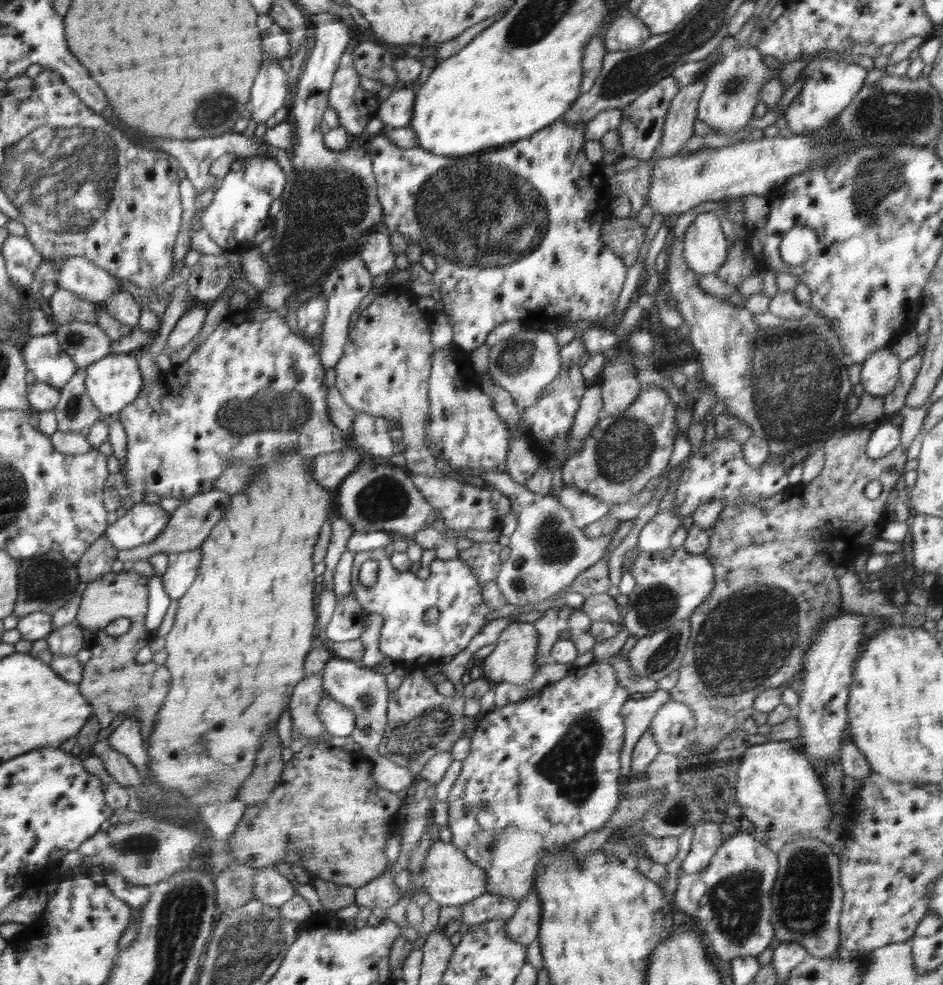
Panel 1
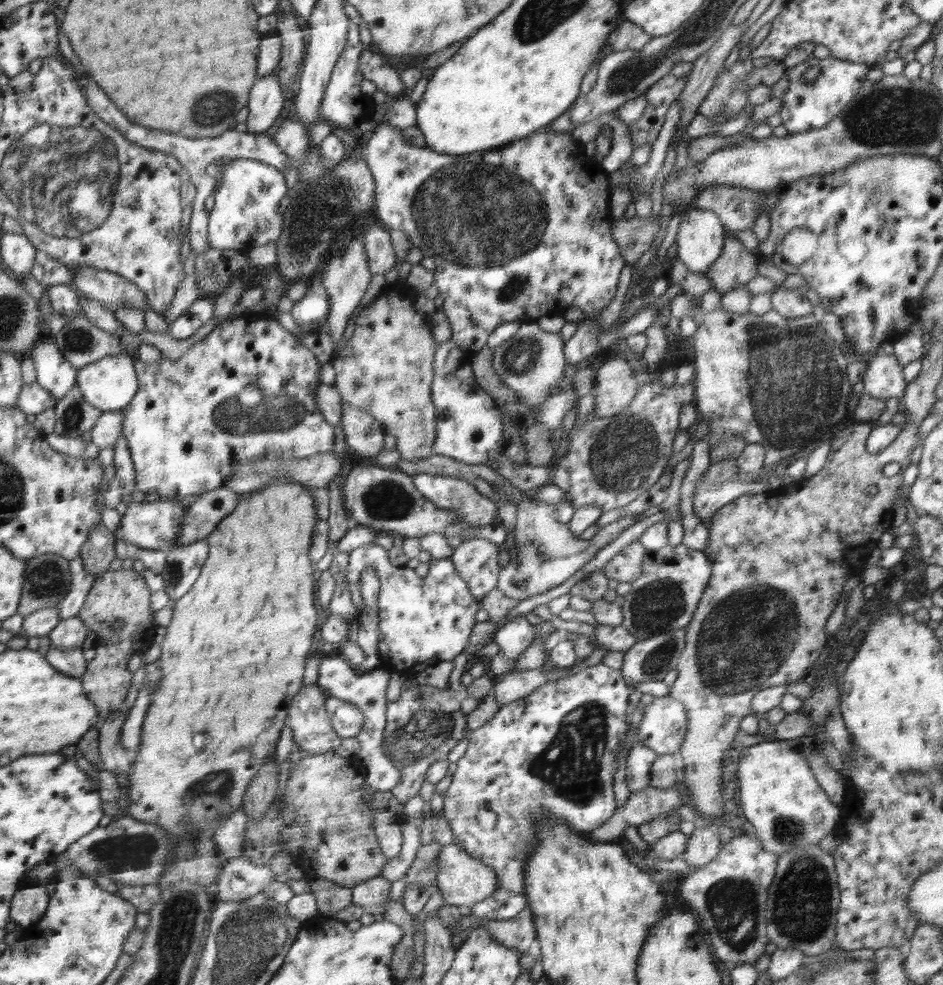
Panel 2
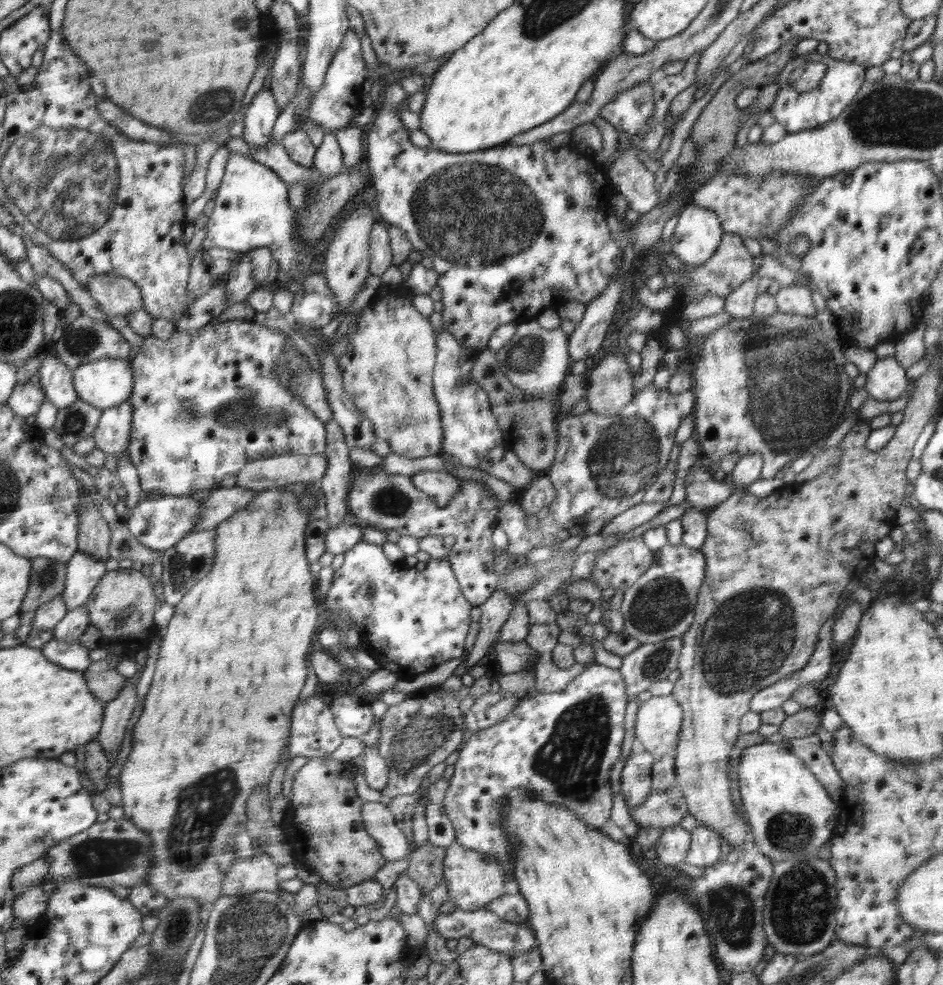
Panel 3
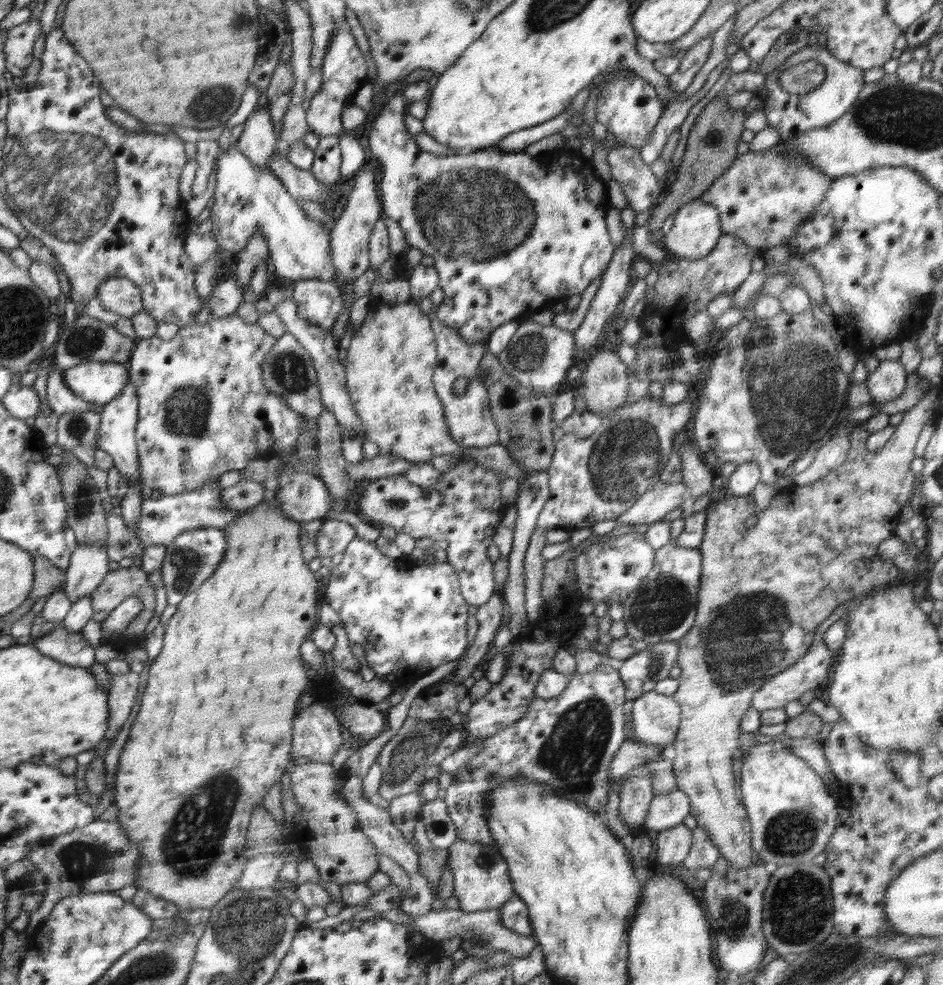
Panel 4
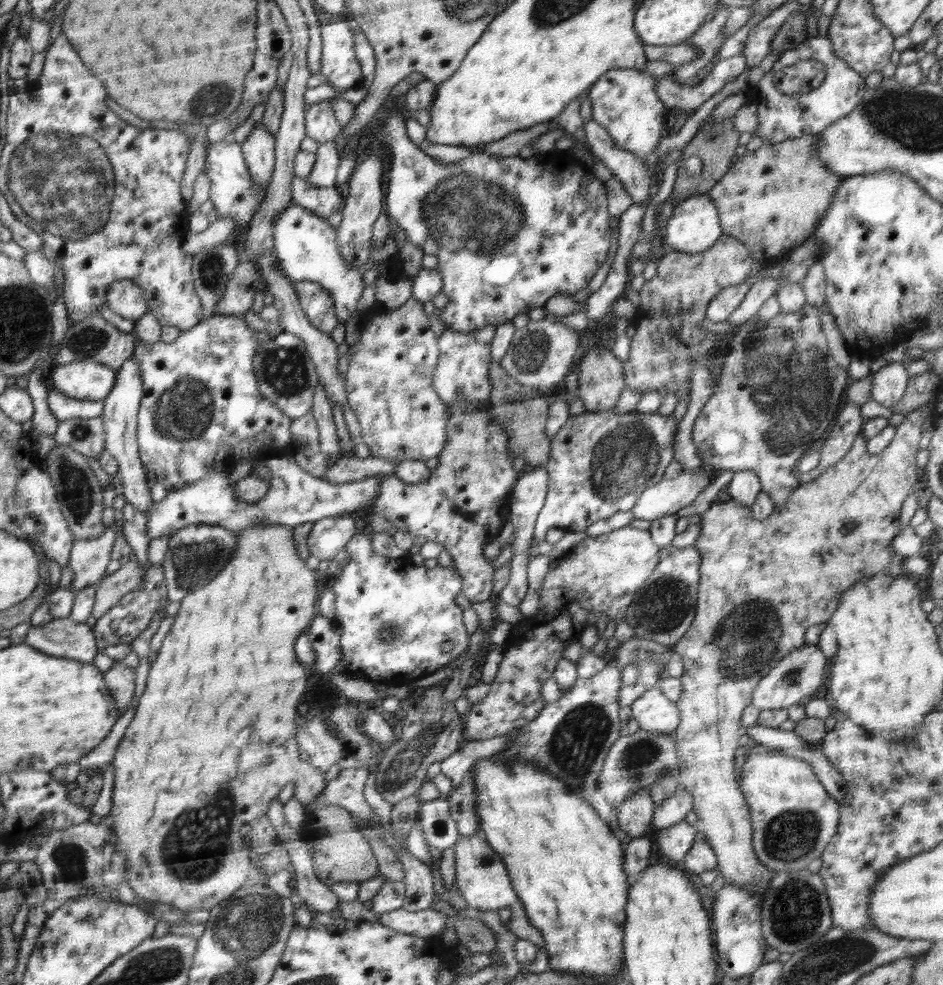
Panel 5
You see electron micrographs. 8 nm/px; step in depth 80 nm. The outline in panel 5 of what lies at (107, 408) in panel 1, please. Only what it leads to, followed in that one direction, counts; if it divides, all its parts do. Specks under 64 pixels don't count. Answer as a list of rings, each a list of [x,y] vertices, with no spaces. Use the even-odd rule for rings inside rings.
[[[86,359],[65,365],[54,365],[45,377],[46,383],[70,398],[99,401],[106,399],[118,380],[118,369]]]

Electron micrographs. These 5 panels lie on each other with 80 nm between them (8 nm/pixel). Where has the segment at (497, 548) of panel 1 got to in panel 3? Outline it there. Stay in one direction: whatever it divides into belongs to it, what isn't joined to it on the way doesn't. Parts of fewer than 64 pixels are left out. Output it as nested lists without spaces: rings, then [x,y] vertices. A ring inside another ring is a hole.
[[[356,469],[348,493],[349,513],[364,525],[378,529],[394,529],[401,536],[453,536],[454,545],[449,549],[448,563],[459,582],[464,598],[479,607],[499,589],[500,576],[493,568],[496,549],[491,541],[496,525],[498,506],[488,496],[488,486],[483,481],[465,480],[460,483],[458,494],[446,507],[437,507],[435,498],[417,491],[402,475],[390,475],[376,469]]]

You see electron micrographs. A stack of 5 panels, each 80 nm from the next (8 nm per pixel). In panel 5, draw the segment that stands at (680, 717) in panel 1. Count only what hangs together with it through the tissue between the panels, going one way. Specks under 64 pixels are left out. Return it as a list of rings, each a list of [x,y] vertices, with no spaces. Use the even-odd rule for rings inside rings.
[[[656,687],[644,691],[630,708],[643,731],[670,735],[678,728],[680,710],[677,704],[668,700]]]

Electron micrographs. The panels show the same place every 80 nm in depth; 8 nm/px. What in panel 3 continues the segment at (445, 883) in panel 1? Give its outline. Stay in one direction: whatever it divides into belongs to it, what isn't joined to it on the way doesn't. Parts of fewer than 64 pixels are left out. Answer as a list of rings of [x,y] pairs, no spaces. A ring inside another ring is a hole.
[[[456,842],[447,847],[443,860],[443,876],[447,882],[449,900],[458,909],[473,911],[484,909],[493,900],[505,894],[506,876],[502,865],[492,855],[472,851]]]

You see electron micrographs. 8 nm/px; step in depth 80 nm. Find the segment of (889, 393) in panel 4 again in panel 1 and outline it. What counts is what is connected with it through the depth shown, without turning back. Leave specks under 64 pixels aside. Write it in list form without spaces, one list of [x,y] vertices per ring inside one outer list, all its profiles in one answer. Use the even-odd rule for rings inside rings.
[[[890,347],[873,352],[863,362],[858,391],[883,398],[898,382],[900,363]]]

